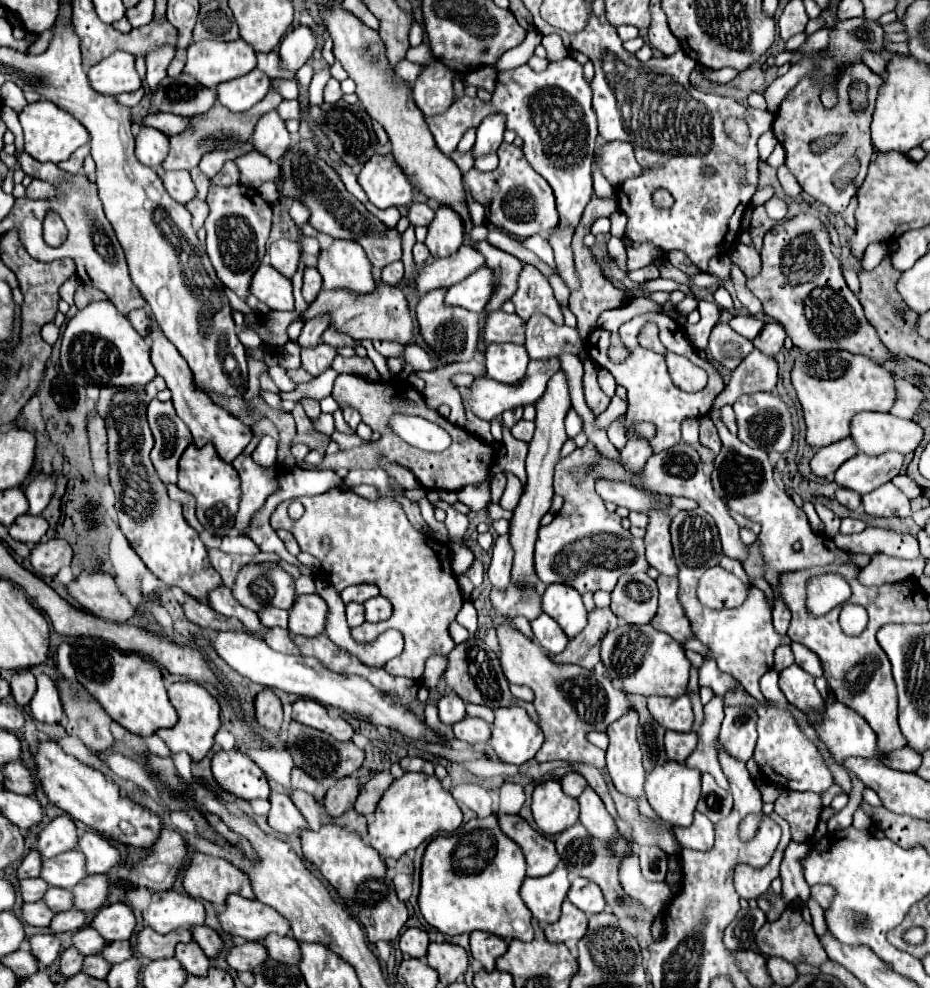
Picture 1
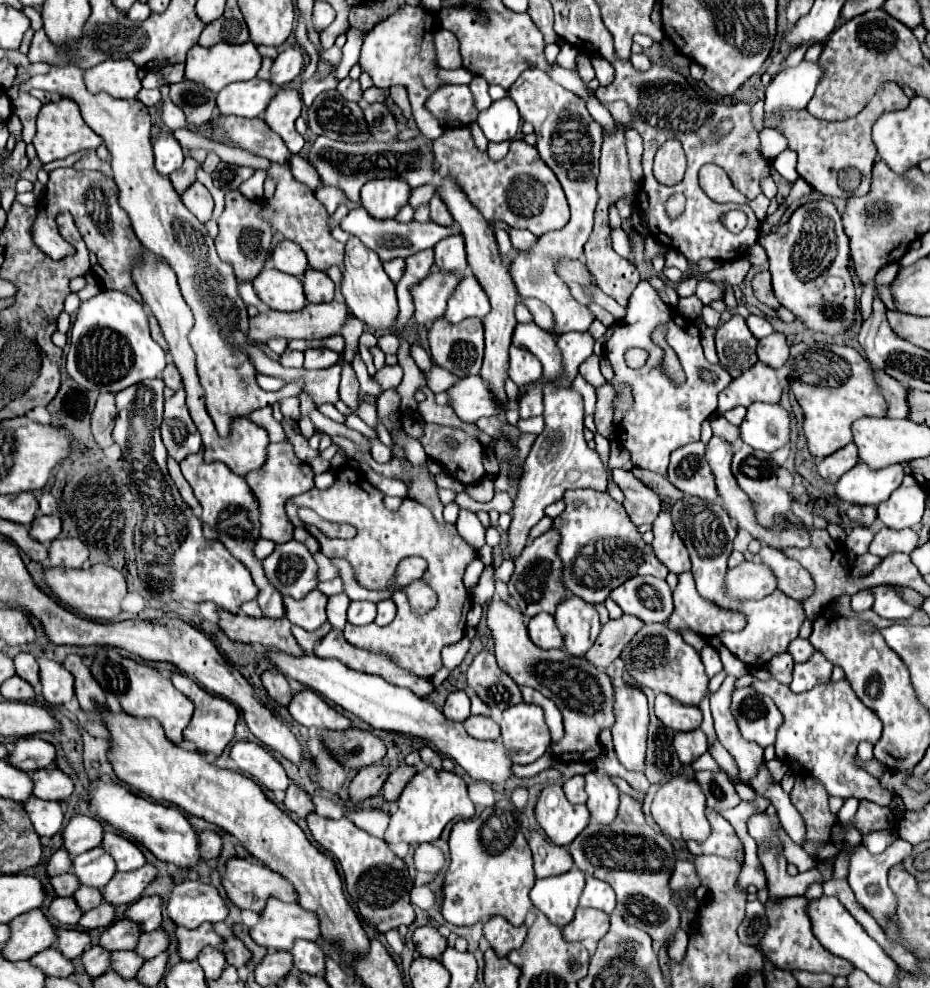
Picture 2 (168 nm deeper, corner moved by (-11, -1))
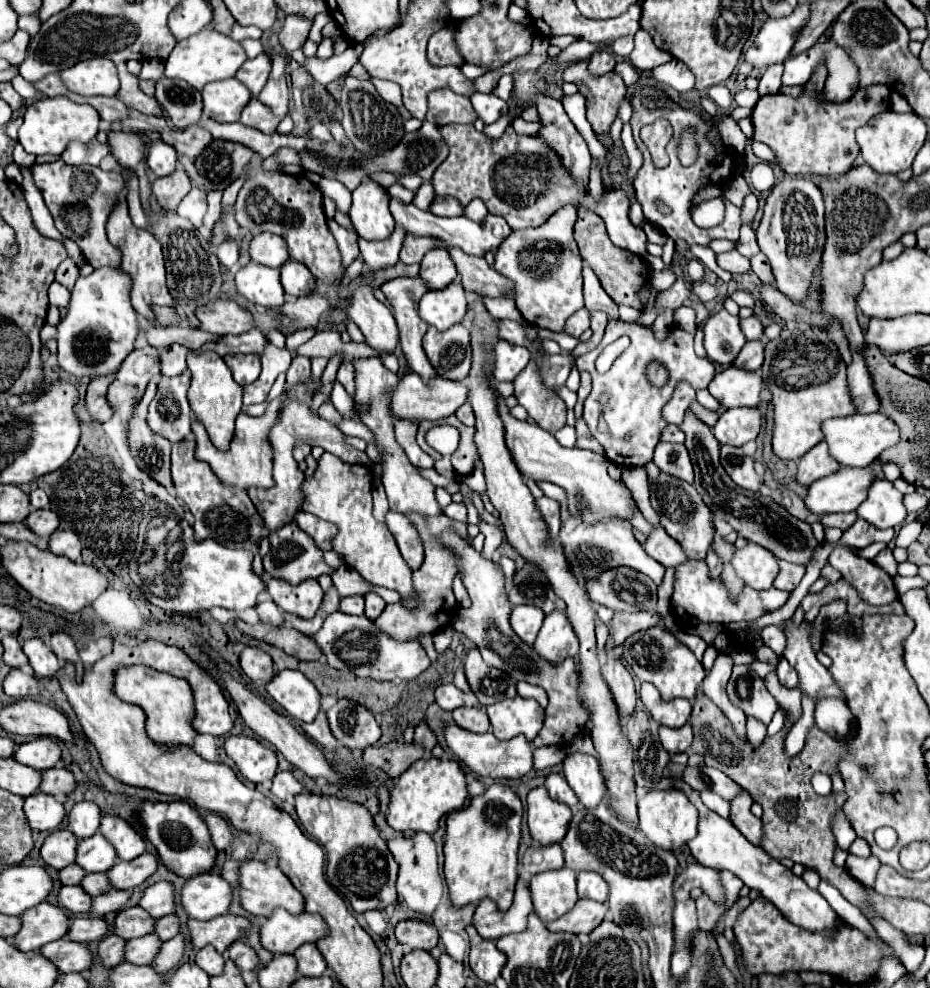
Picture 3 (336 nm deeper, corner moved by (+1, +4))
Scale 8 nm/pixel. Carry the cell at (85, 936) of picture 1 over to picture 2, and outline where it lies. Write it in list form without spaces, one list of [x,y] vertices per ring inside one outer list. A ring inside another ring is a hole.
[[[117,920],[103,930],[103,934],[99,936],[99,946],[103,946],[109,952],[111,950],[133,950],[139,934],[141,934],[141,930],[137,930],[137,926],[133,926],[133,922]]]

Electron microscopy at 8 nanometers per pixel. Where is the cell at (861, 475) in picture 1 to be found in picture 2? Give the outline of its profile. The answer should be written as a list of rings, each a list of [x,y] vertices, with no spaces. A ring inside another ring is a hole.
[[[859,462],[853,470],[845,472],[835,484],[835,494],[849,504],[871,504],[877,506],[891,496],[895,488],[901,486],[905,476],[903,464],[891,464],[873,470]]]

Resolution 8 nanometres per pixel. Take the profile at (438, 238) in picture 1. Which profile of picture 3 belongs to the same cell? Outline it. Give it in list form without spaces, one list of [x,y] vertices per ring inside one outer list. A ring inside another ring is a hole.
[[[435,249],[423,257],[419,277],[425,281],[429,291],[437,291],[457,279],[457,269],[445,249]]]

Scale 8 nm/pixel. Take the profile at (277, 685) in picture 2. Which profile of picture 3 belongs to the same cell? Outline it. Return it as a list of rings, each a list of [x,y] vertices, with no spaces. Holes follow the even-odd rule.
[[[243,647],[243,651],[239,653],[239,665],[249,679],[271,681],[273,673],[275,673],[271,663],[273,663],[271,657],[257,647]]]

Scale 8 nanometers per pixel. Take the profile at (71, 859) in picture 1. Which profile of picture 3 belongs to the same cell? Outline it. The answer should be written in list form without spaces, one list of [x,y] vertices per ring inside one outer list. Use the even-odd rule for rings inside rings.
[[[95,833],[93,837],[79,841],[77,865],[87,869],[87,873],[95,873],[95,871],[105,873],[115,863],[117,863],[117,851],[101,833]]]

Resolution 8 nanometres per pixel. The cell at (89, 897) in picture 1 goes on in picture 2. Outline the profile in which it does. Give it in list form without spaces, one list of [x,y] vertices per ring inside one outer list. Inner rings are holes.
[[[145,864],[143,868],[137,868],[133,872],[115,872],[109,884],[101,890],[103,900],[113,906],[131,904],[141,896],[143,888],[155,878],[155,874],[157,870],[151,864]]]

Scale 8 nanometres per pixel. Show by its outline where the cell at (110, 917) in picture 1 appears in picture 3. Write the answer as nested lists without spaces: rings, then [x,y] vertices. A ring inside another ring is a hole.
[[[159,881],[153,883],[151,887],[145,889],[145,895],[141,897],[139,903],[151,917],[159,919],[165,915],[175,913],[175,887],[169,881]]]

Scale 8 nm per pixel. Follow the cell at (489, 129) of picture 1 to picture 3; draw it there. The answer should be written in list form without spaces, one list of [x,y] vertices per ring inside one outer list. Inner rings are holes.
[[[475,93],[475,95],[471,97],[471,103],[473,103],[473,107],[475,107],[479,119],[483,119],[487,125],[489,125],[489,123],[495,123],[501,115],[505,115],[505,113],[509,111],[507,101],[499,99],[499,97],[493,95],[493,93],[487,93],[487,95],[485,95],[485,93]]]

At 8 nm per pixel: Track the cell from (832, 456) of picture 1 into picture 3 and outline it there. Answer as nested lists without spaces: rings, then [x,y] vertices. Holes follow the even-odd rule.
[[[823,441],[819,445],[815,445],[811,451],[807,451],[797,465],[797,483],[799,485],[811,485],[813,481],[827,477],[831,473],[835,473],[839,469],[839,465],[829,457],[827,445],[823,445]]]

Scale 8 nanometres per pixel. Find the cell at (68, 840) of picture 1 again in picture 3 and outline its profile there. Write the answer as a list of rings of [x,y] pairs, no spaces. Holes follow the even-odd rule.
[[[91,801],[77,803],[67,817],[69,831],[75,833],[79,839],[87,839],[95,835],[95,831],[99,829],[99,823],[101,823],[101,809],[97,803],[91,803]]]

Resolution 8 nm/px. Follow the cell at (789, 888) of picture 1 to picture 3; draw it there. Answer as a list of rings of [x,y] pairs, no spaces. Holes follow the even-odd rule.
[[[747,717],[747,739],[753,743],[753,747],[757,747],[767,735],[767,725],[759,723],[759,719],[751,719]]]

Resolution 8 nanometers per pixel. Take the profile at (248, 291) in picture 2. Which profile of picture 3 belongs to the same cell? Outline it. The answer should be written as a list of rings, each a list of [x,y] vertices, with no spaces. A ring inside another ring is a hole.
[[[226,240],[218,247],[217,257],[228,270],[234,265],[235,258],[239,257],[238,249],[239,246],[232,240]]]

